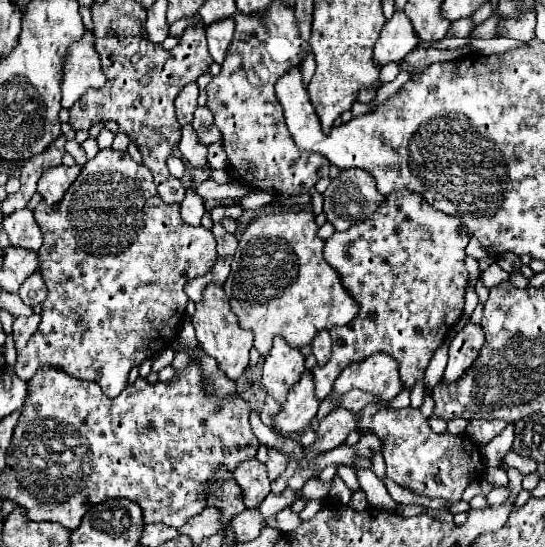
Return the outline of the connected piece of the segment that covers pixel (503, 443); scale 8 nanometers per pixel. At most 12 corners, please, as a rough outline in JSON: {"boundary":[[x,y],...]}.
{"boundary":[[508,424],[500,436],[482,448],[484,464],[500,468],[514,440]]}

